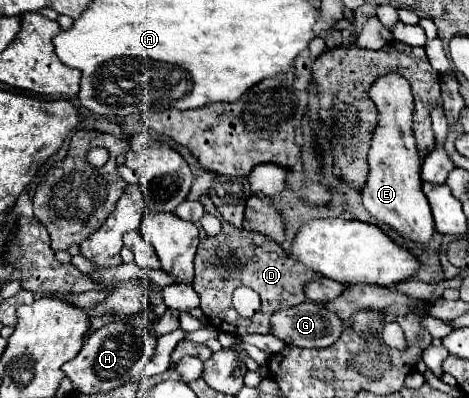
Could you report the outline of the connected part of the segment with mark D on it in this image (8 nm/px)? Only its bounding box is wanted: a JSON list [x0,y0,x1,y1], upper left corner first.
[194,221,318,335]

